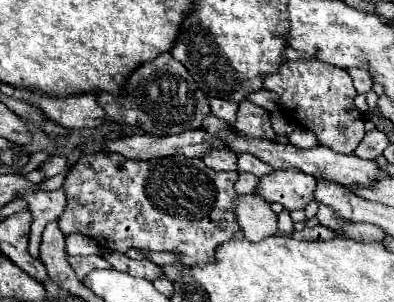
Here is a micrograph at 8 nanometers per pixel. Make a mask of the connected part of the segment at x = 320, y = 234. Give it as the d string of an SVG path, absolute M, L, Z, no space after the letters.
M314 226L314 228L304 228L300 232L292 234L296 240L332 240L336 238L336 234L332 230L328 230L326 226Z

